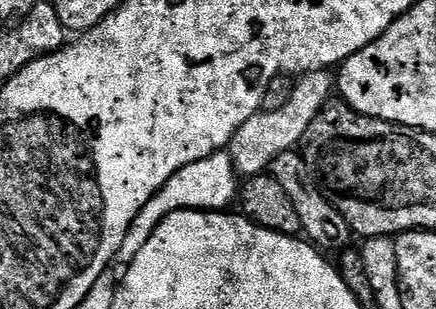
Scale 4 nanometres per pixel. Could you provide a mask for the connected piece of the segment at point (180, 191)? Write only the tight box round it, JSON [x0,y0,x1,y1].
[117,150,240,262]

